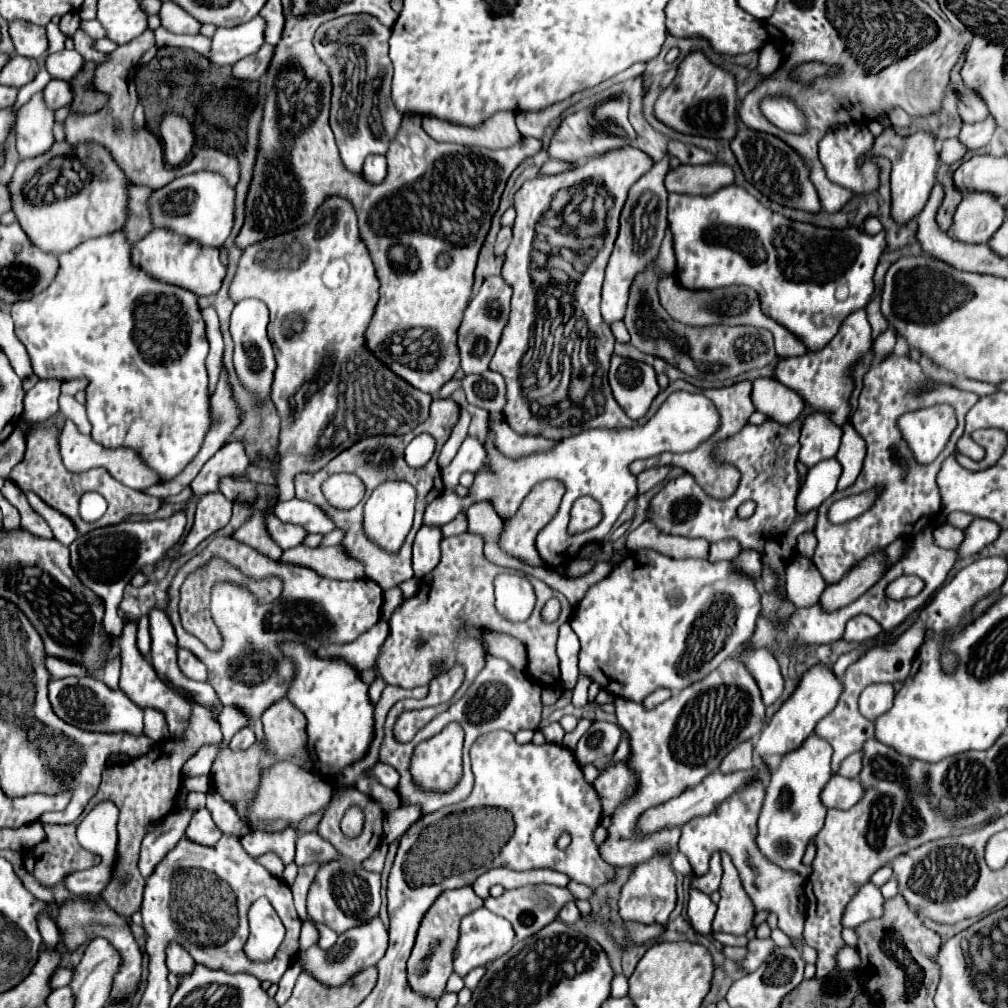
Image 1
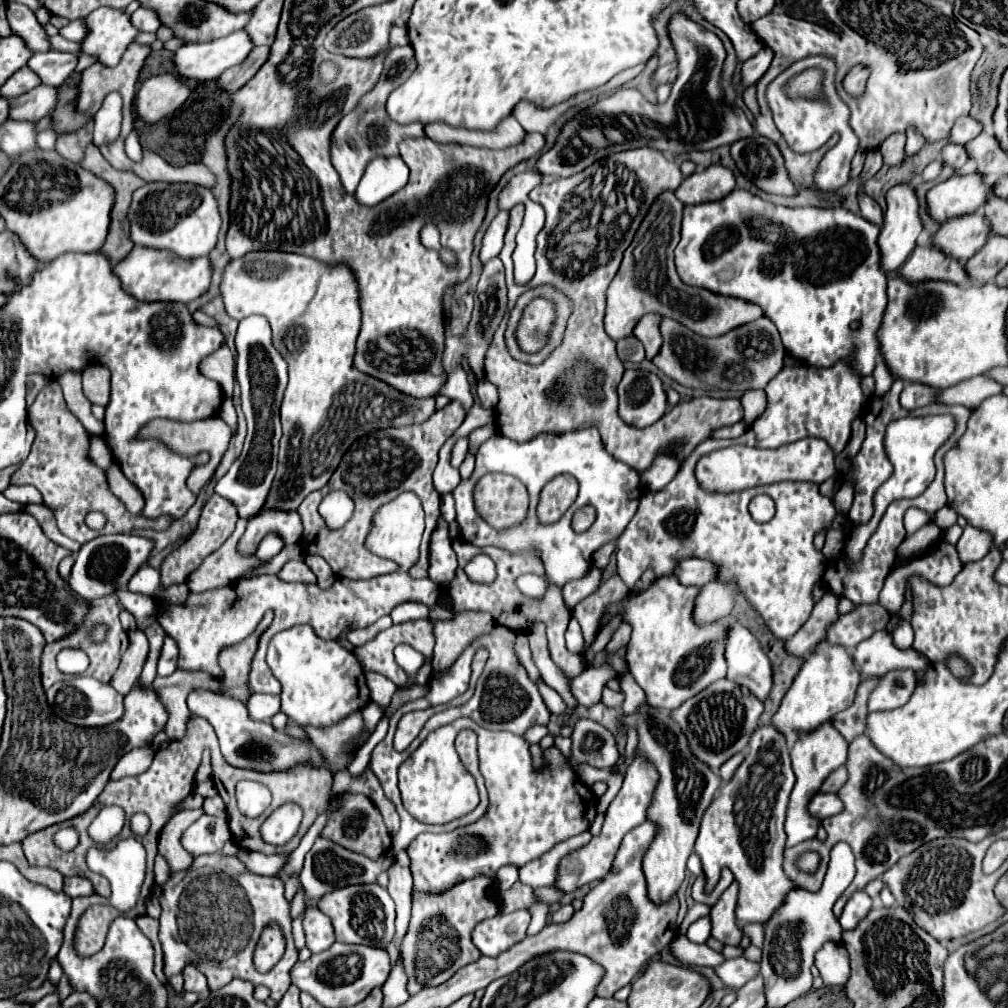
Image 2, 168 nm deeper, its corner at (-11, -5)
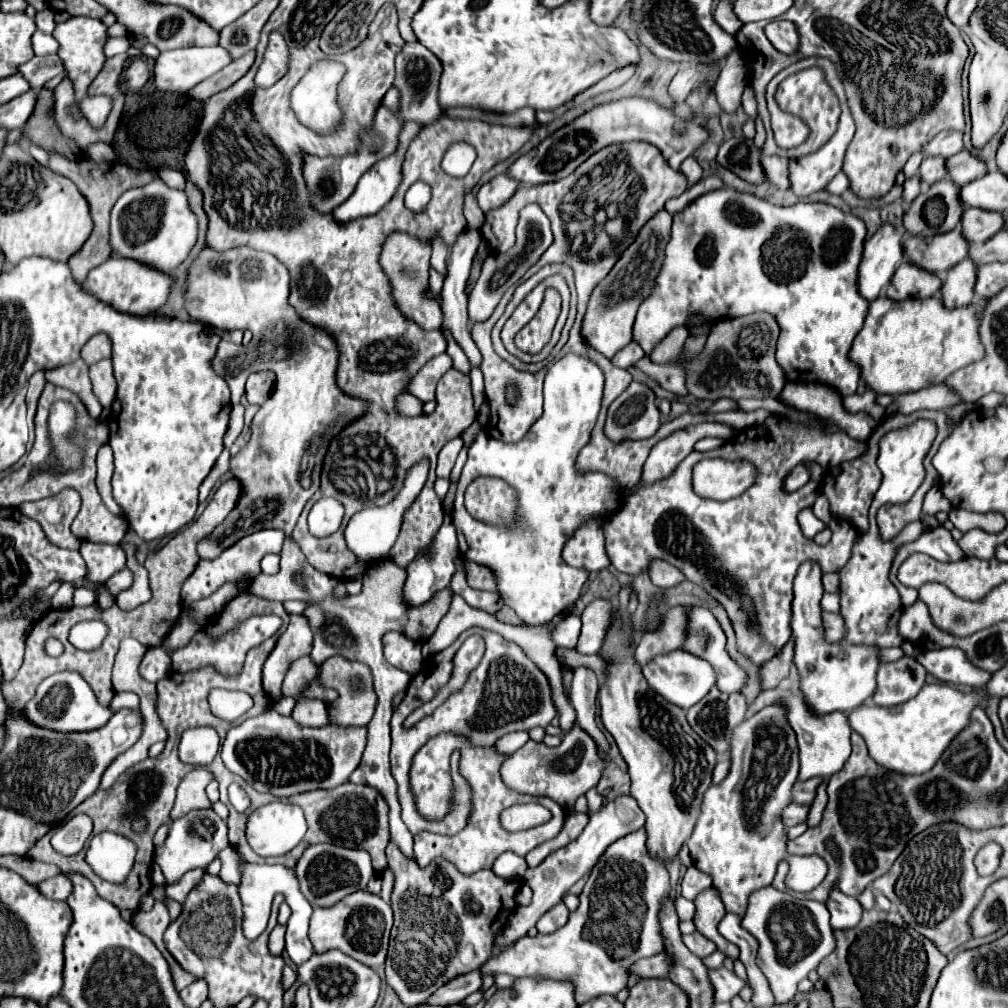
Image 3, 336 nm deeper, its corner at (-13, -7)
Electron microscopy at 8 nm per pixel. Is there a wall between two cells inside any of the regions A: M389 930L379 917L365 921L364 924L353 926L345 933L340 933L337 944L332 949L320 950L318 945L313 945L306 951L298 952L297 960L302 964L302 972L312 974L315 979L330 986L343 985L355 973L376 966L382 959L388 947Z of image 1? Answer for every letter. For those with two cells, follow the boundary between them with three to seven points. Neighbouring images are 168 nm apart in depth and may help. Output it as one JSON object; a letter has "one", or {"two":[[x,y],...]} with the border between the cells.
{"A":"one"}

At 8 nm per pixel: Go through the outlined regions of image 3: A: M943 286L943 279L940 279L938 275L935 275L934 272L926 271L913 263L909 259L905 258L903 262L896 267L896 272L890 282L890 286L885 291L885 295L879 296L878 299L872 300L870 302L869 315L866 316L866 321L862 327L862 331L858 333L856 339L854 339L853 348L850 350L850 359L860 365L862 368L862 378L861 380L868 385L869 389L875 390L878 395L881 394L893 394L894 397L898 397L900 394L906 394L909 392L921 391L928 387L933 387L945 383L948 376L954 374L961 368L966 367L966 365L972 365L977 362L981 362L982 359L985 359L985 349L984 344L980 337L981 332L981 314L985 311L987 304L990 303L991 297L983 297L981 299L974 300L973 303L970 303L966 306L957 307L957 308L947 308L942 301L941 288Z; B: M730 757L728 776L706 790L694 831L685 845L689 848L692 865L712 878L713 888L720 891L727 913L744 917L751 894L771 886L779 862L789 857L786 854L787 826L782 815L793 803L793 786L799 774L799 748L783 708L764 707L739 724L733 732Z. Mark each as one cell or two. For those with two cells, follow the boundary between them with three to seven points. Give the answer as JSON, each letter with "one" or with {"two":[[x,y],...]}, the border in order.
{"A":{"two":[[885,295],[897,300],[909,297],[925,298],[931,295],[939,296]]},"B":"one"}

